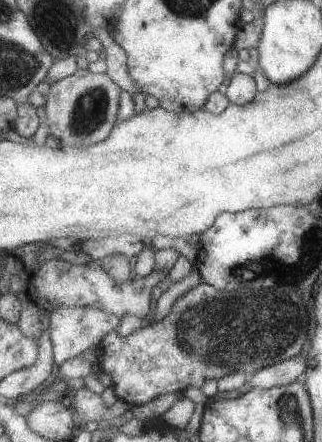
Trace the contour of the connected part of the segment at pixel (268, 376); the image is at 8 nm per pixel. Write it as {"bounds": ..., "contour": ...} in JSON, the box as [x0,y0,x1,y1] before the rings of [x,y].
{"bounds":[246,357,306,390],"contour":[[[291,357],[282,363],[274,363],[268,367],[262,367],[258,369],[248,379],[246,383],[249,390],[254,389],[270,389],[271,387],[278,387],[286,385],[287,383],[294,382],[297,375],[300,375],[304,371],[306,363],[305,357]]]}

